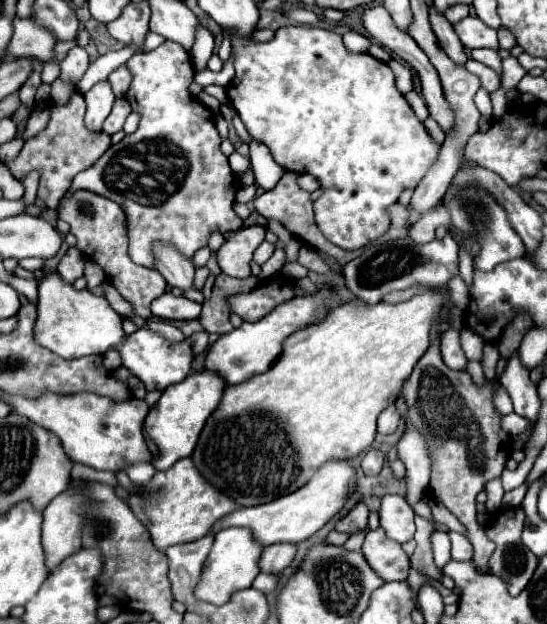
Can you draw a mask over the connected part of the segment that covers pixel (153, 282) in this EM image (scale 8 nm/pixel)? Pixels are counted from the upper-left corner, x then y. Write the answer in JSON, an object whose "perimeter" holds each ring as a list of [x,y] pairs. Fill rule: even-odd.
{"perimeter":[[[80,190],[62,202],[62,206],[58,208],[58,216],[70,224],[70,232],[78,238],[76,248],[88,260],[94,260],[104,268],[108,280],[116,286],[116,290],[124,296],[124,300],[128,300],[132,304],[132,308],[138,316],[142,316],[144,320],[150,318],[152,316],[150,302],[166,292],[166,282],[156,270],[138,266],[130,260],[124,210],[116,202],[112,202],[104,196]]]}

